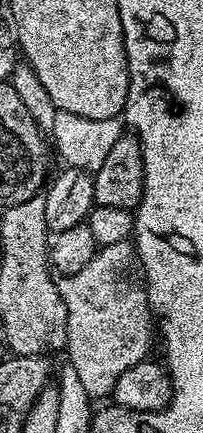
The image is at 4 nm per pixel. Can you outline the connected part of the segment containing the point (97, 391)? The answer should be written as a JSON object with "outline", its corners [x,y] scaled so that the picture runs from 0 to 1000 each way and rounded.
{"outline":[[[635,554],[586,557],[498,568],[384,630],[281,642],[276,661],[325,702],[330,792],[315,804],[325,818],[335,815],[325,824],[453,921],[547,915],[581,868],[601,866],[606,857],[631,857],[640,848],[660,848],[670,838],[724,831],[744,818],[734,811],[749,778],[764,781],[768,774],[759,725],[734,709],[724,674],[660,663],[621,640],[621,626],[655,598],[655,564]]]}

